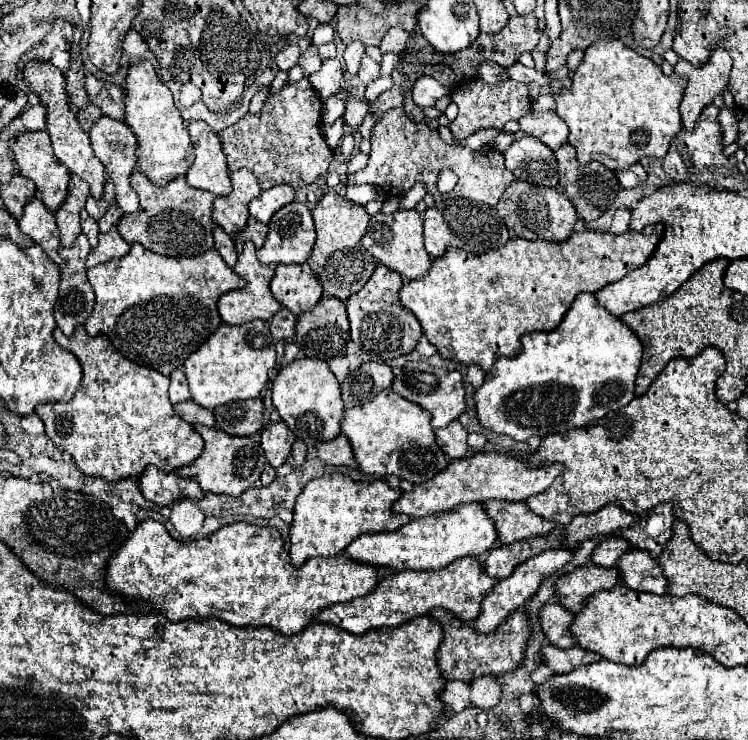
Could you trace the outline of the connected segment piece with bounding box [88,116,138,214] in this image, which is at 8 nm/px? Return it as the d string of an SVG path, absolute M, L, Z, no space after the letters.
M102 116L90 130L90 144L94 154L100 158L100 162L106 168L108 178L114 182L114 194L116 194L116 204L124 210L124 214L132 214L138 208L138 196L130 186L130 174L136 166L136 138L132 136L132 130L120 120L112 120Z

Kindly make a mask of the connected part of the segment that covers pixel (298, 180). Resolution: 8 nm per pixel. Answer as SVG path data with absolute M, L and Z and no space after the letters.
M308 78L284 86L278 94L266 100L260 114L254 116L248 112L218 134L228 158L228 172L250 168L260 180L262 190L278 184L292 184L292 188L312 184L318 176L326 174L332 162L332 150L320 130L320 112L320 98L312 90Z

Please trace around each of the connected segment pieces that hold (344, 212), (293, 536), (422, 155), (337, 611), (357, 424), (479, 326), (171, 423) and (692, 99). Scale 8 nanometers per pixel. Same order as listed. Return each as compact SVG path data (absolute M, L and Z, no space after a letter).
M330 190L312 210L312 218L316 224L316 244L308 258L308 266L320 278L324 296L332 296L346 302L348 296L358 292L368 282L376 268L374 258L360 246L360 238L366 232L370 216L366 214L364 206L354 204L338 192Z
M334 472L310 480L294 504L294 520L290 524L290 562L300 568L312 556L336 556L362 534L394 532L410 522L406 514L392 514L392 504L402 496L384 480L354 482Z
M392 108L384 112L376 124L372 126L372 152L368 160L368 168L350 174L350 184L374 184L384 190L388 196L406 194L416 182L426 182L428 192L442 200L442 194L436 188L436 180L440 170L456 170L458 184L448 196L466 196L478 204L496 206L506 186L514 182L514 176L504 168L504 158L492 146L484 146L480 150L470 150L460 144L444 144L438 136L438 130L428 128L426 124L416 124L406 118L404 108Z
M468 556L464 560L448 564L448 568L442 570L428 570L428 572L404 570L390 574L384 580L380 580L368 596L356 598L346 604L332 604L324 608L324 612L318 612L312 618L312 622L326 622L344 628L352 634L364 634L376 628L396 628L416 616L424 616L428 610L436 606L446 608L464 622L472 622L480 614L482 598L490 592L490 588L496 582L498 580L490 580L488 574L484 574L484 568L474 558Z
M392 388L380 392L368 404L344 410L340 430L350 440L354 458L362 474L376 478L400 476L402 480L408 480L412 484L422 484L448 466L448 458L436 444L428 412L392 392Z
M650 224L642 232L624 232L620 236L610 232L584 230L574 232L564 242L546 242L546 240L524 240L524 238L508 238L508 242L500 248L492 248L490 252L466 252L462 248L448 248L448 252L436 258L426 276L406 282L398 298L400 302L418 318L424 336L430 344L438 348L442 358L462 362L462 364L478 364L484 372L490 372L492 364L498 356L512 358L520 352L520 336L534 330L554 330L564 314L568 312L574 298L582 292L596 294L610 282L620 280L634 268L646 264L646 260L656 250L662 238L664 226Z
M76 326L70 338L64 336L60 328L56 328L54 340L58 346L72 352L80 360L84 376L80 388L76 390L76 396L70 402L40 404L36 406L36 414L42 418L46 426L46 436L58 448L68 452L84 474L116 482L122 478L140 476L140 472L144 472L144 468L150 464L160 468L162 472L174 472L176 468L190 464L192 458L200 456L200 448L204 446L200 434L194 430L194 426L190 426L174 414L174 408L168 400L168 376L130 362L112 346L112 342L104 334L92 338L86 334L84 326Z
M716 48L708 58L708 62L700 68L684 60L678 60L678 64L674 66L674 72L678 76L688 78L688 84L684 88L684 96L680 102L682 124L686 128L694 128L704 106L710 104L714 96L728 86L730 70L732 70L732 58L724 48Z

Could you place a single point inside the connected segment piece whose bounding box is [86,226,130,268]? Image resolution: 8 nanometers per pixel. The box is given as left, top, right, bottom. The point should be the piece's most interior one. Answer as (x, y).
(111, 245)

